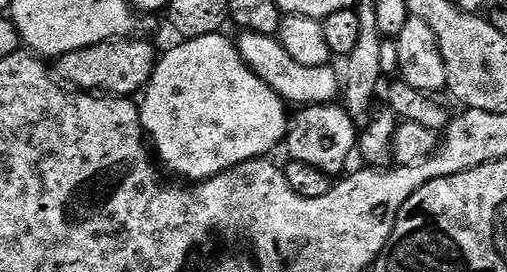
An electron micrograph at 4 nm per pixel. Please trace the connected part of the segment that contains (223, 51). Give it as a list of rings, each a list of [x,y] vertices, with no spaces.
[[[219,32],[190,37],[165,53],[163,50],[143,90],[144,101],[139,102],[140,122],[159,164],[180,177],[189,177],[187,180],[192,183],[207,181],[247,161],[267,158],[279,145],[281,148],[285,144],[288,135],[290,113],[284,110],[284,98],[244,62],[237,42],[224,36]]]

